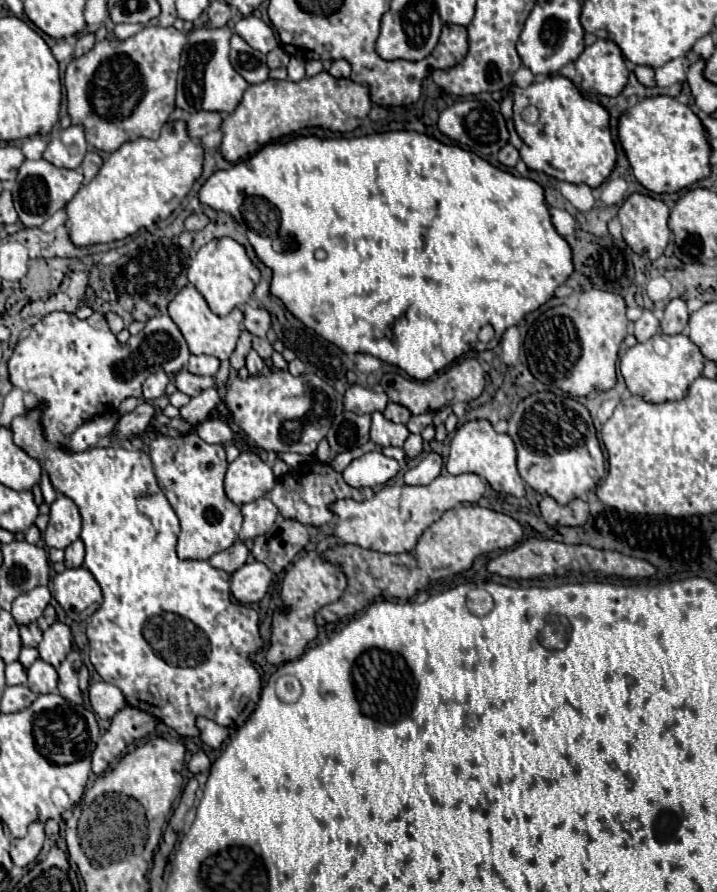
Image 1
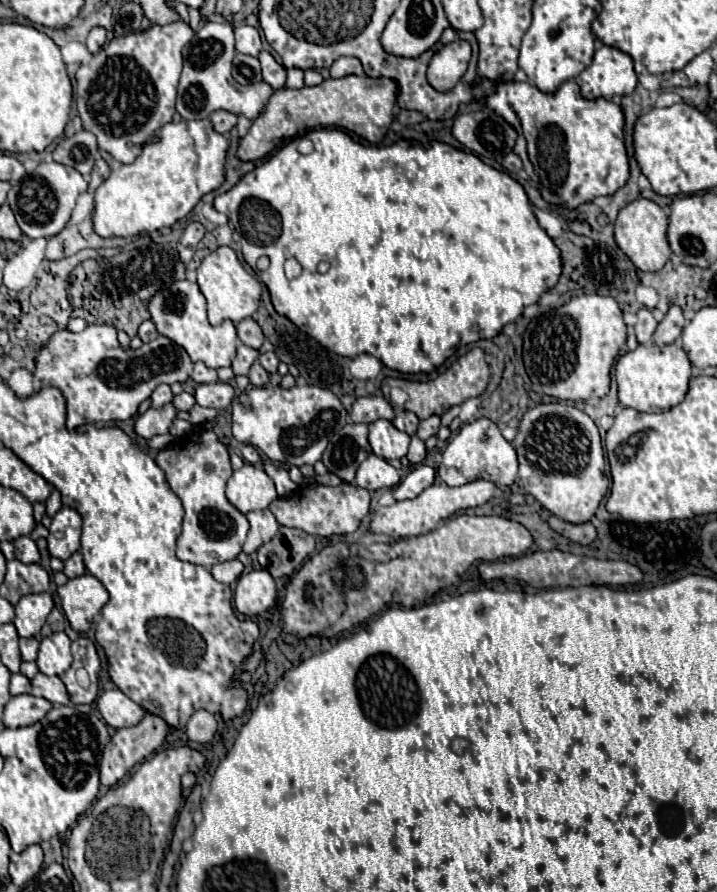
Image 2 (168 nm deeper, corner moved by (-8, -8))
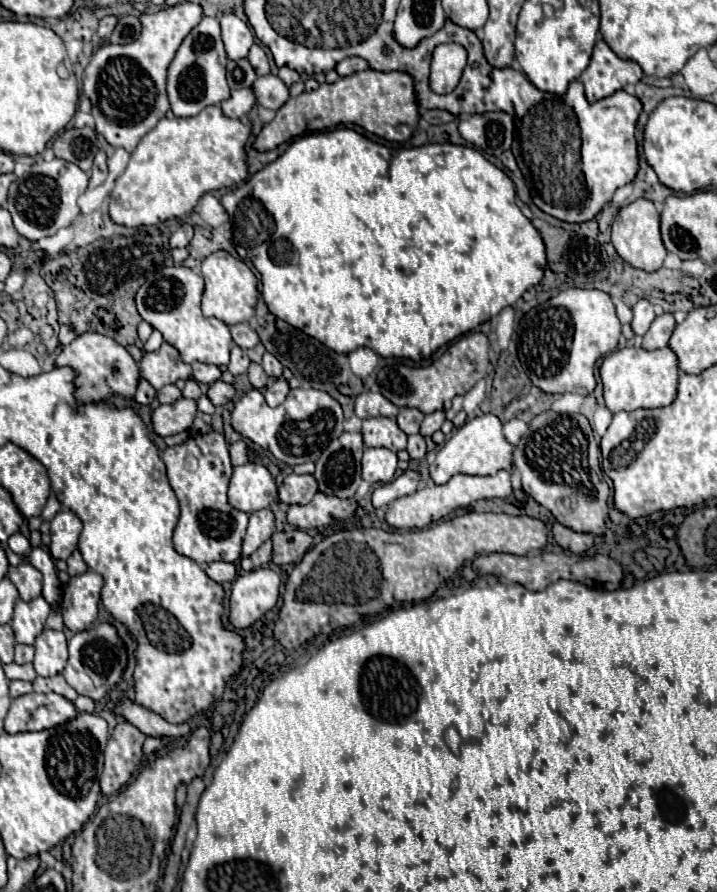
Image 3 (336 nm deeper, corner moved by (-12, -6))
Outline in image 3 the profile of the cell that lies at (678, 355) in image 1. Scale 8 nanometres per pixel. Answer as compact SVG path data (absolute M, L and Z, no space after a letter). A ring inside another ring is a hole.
M624 347L612 351L602 359L600 381L604 389L604 403L612 413L666 407L676 399L678 389L676 355L668 347L656 351L646 351L642 347Z

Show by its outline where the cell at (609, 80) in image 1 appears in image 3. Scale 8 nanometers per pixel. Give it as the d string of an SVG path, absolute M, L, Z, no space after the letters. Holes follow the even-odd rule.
M598 39L590 65L580 79L586 89L586 99L594 103L628 85L636 85L642 79L642 69L634 61L620 59L604 39Z

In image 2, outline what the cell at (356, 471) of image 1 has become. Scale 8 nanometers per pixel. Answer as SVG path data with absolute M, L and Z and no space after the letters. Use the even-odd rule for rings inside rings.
M370 455L366 461L360 463L358 471L356 471L356 479L354 483L362 489L368 491L378 491L378 489L390 489L394 485L398 485L400 481L400 473L384 459Z

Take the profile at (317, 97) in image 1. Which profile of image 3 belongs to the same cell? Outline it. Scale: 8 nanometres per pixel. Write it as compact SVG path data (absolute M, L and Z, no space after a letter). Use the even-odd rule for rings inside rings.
M366 69L350 77L342 77L332 85L322 83L316 91L304 91L298 97L290 97L288 103L282 109L278 109L276 119L264 125L264 129L254 141L254 147L258 151L270 151L298 135L324 131L336 125L360 125L386 141L404 143L412 137L418 119L420 111L414 93L414 79L408 73L382 73Z

